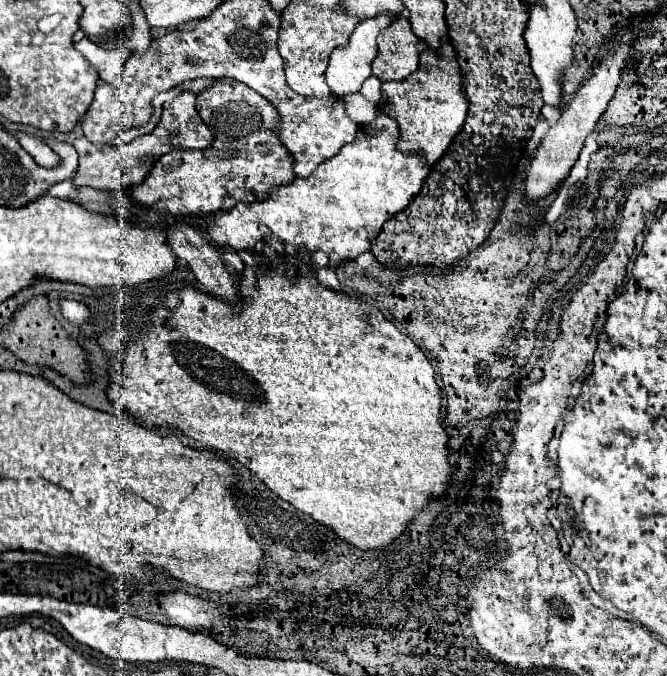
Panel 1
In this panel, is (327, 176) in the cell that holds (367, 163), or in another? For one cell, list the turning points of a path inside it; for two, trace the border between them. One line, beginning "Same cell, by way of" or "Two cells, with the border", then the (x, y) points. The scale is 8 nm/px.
Same cell, by way of (349, 170)

